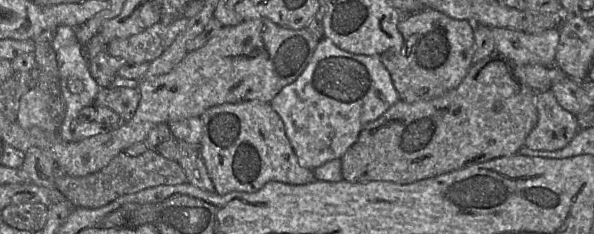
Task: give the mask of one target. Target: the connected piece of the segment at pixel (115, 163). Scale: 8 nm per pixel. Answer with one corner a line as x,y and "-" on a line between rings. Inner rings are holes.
149,149
135,157
127,155
124,151
120,152
107,166
87,176
73,177
59,169
56,169
54,174
55,187
73,208
100,208
124,195
160,185
183,184
186,181
186,174
177,161
169,160

